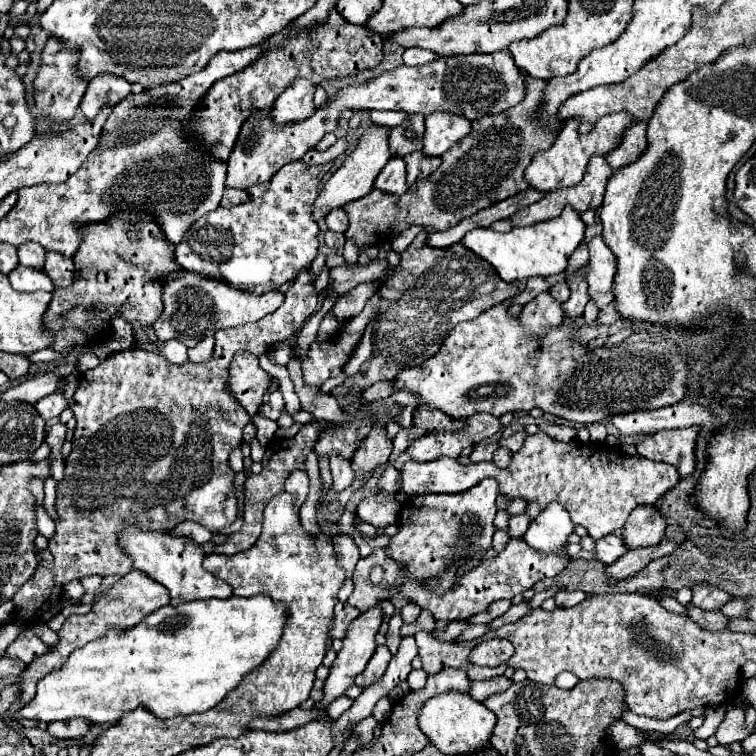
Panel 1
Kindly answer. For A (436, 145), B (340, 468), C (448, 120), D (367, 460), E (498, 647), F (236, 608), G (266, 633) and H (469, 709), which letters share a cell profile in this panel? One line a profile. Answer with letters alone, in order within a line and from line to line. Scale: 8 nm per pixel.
A C
B
D
E
F G
H

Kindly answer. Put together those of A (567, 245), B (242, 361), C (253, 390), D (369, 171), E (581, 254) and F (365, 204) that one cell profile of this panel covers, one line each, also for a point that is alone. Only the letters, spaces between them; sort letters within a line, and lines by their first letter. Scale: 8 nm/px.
A
B C
D
E
F

